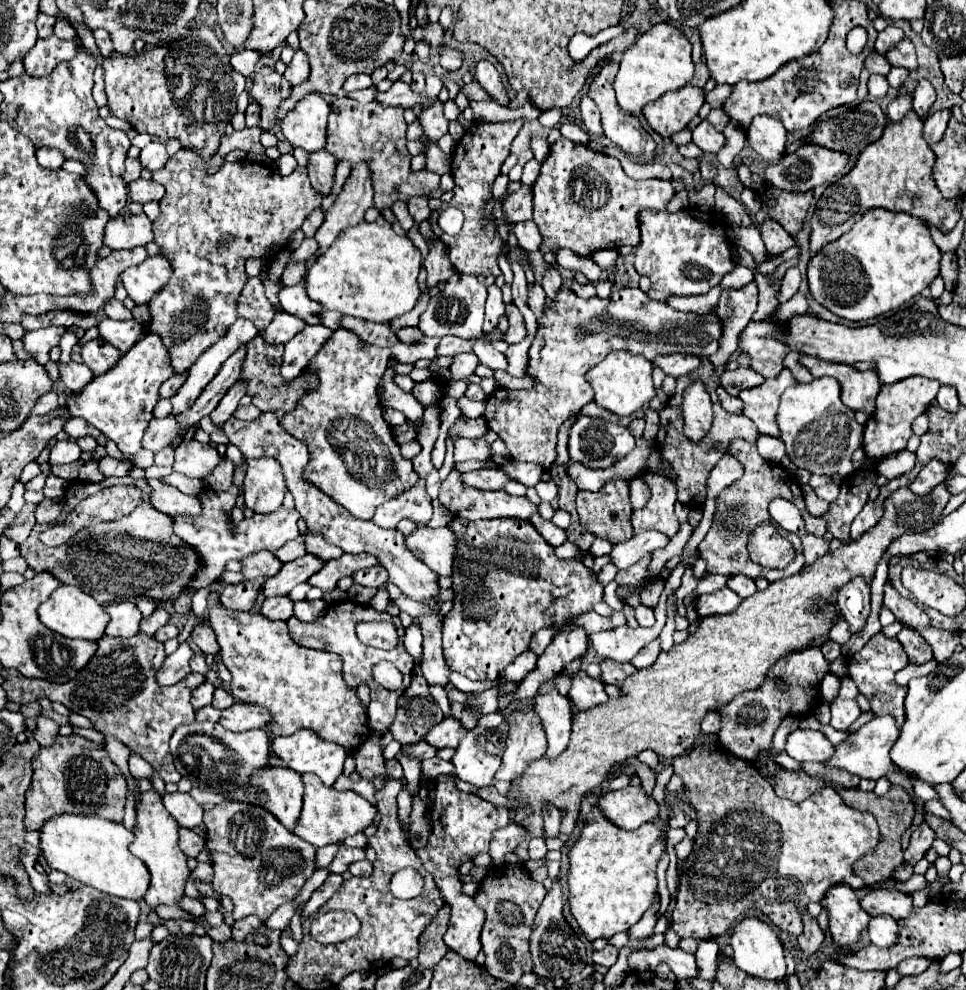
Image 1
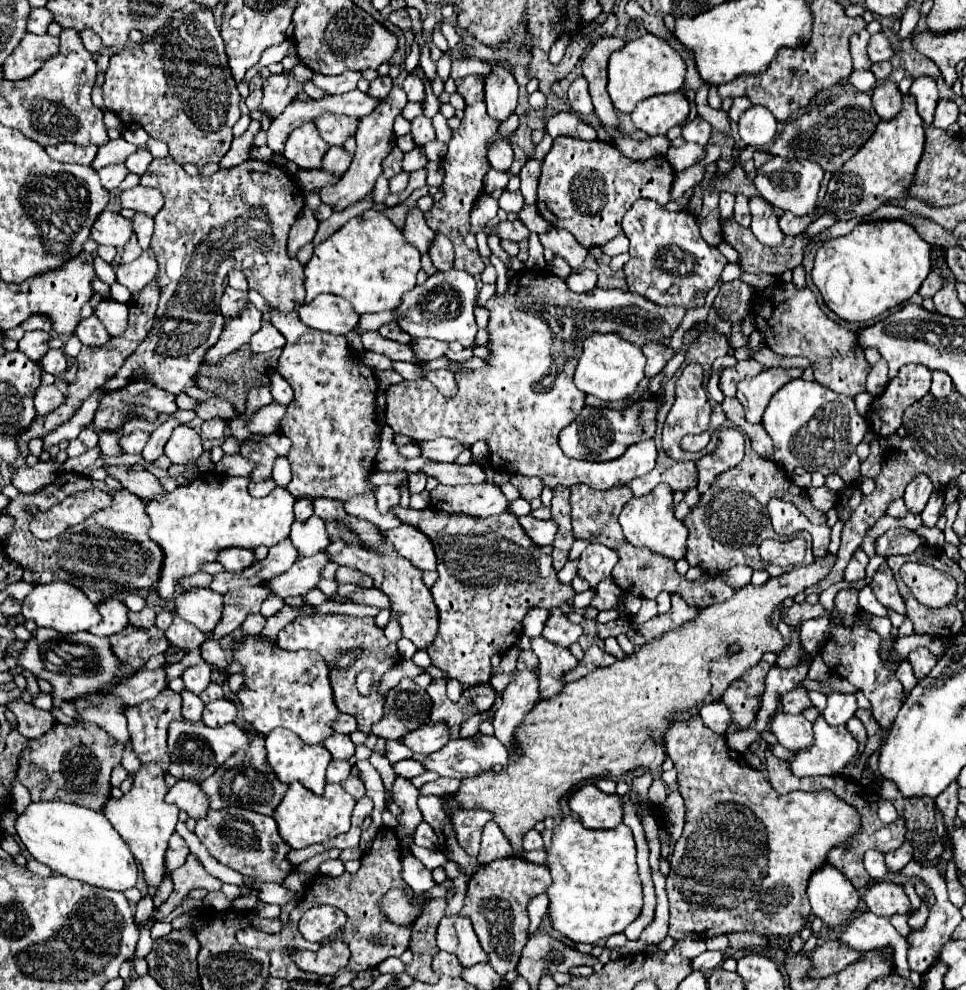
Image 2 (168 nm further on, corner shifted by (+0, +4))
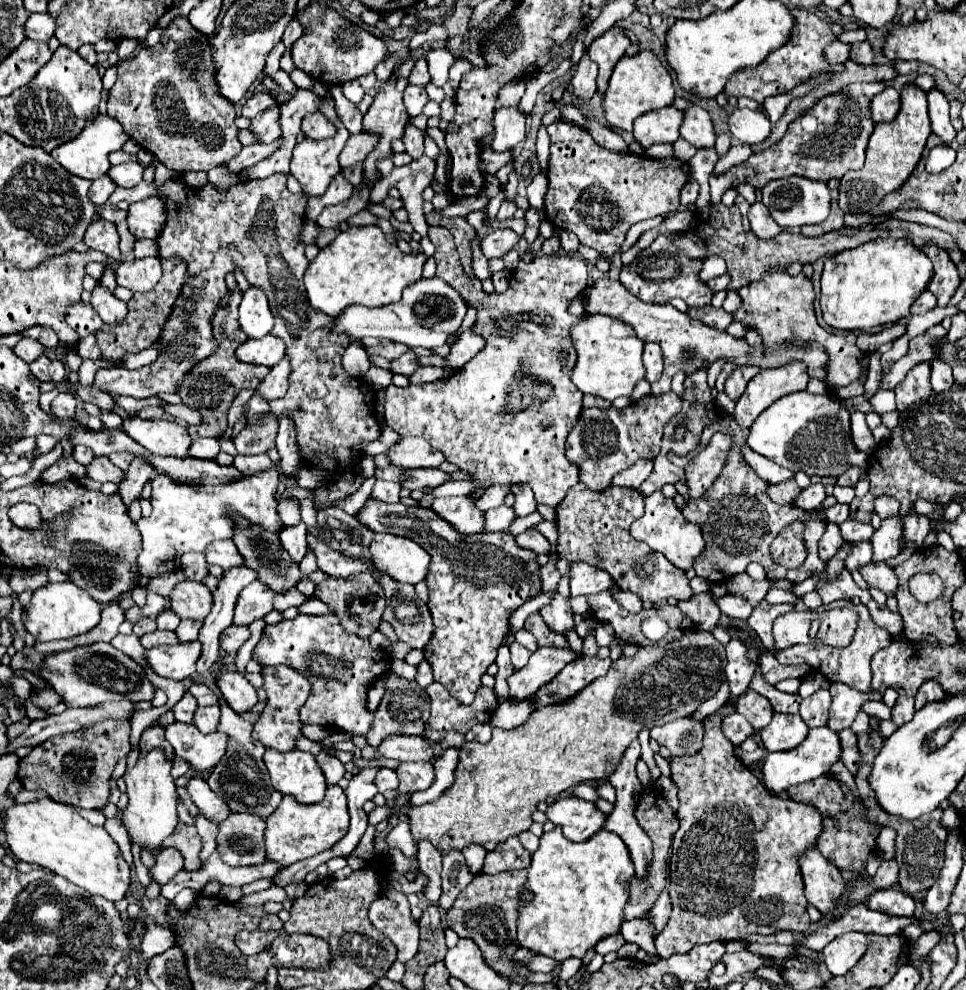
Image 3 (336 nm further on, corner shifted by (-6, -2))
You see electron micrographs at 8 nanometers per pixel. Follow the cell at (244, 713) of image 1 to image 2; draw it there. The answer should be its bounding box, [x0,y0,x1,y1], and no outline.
[202,700,236,728]

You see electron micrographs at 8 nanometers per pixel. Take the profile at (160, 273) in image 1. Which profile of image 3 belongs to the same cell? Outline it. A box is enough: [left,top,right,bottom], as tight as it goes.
[116,258,162,292]

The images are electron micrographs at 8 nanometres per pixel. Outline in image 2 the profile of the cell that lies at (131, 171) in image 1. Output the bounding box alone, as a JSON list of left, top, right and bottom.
[100,164,128,190]

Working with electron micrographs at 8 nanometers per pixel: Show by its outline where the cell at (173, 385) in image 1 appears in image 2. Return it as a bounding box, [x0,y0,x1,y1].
[132,388,176,414]

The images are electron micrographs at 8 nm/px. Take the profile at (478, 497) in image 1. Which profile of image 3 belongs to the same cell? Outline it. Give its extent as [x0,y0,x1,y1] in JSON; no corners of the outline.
[432,496,486,534]

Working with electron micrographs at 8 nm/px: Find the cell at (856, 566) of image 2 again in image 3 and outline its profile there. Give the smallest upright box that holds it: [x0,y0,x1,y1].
[844,542,872,572]

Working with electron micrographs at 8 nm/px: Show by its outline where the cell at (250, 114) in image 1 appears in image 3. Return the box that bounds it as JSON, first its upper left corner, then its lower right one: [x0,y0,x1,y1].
[242,92,276,118]

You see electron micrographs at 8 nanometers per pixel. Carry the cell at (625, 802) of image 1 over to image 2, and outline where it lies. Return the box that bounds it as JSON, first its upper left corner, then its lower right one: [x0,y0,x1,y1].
[568,784,622,828]

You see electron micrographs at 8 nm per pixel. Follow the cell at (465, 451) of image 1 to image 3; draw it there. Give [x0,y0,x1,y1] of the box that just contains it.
[388,438,446,468]

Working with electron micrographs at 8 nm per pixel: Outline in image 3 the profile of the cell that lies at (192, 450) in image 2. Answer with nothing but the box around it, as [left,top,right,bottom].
[122,418,192,460]

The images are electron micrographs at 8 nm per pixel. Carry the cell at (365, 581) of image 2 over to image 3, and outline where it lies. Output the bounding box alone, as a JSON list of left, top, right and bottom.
[316,574,386,638]

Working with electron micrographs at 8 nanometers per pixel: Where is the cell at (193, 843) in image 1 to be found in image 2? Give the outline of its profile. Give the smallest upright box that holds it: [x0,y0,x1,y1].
[166,834,190,874]

